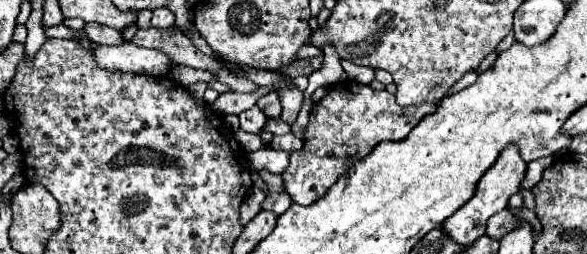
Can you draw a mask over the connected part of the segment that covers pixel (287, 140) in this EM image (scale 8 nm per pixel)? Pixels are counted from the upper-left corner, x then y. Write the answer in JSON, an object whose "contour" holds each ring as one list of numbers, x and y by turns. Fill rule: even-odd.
{"contour":[[293,133,283,135,283,137,273,137,273,139,271,139,271,147,273,147,273,149,283,149,283,151,289,151,289,153,301,149,301,145,303,145,303,141,297,139]]}

